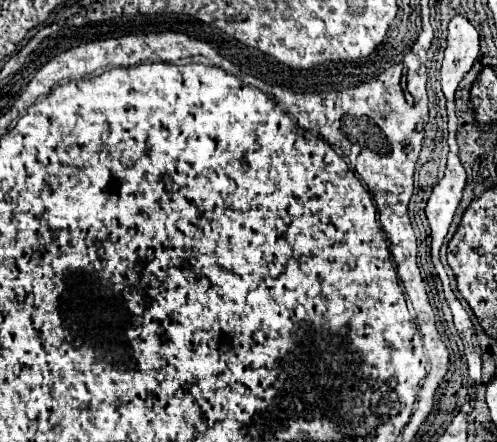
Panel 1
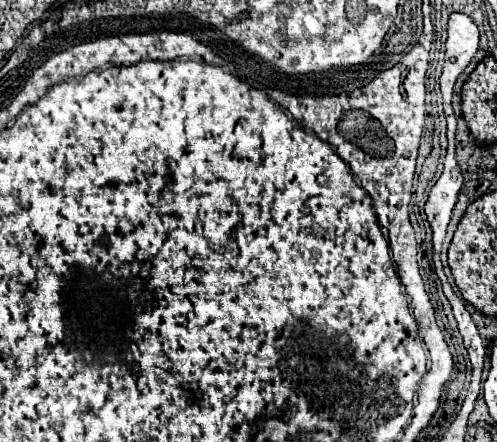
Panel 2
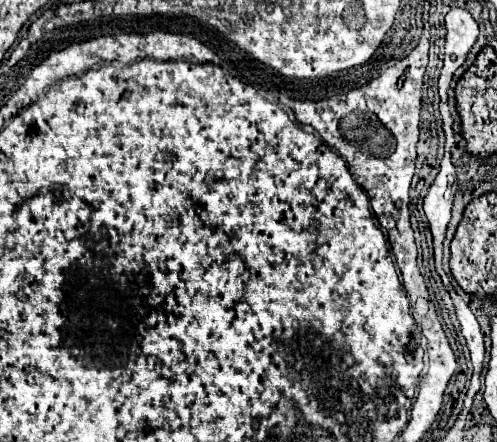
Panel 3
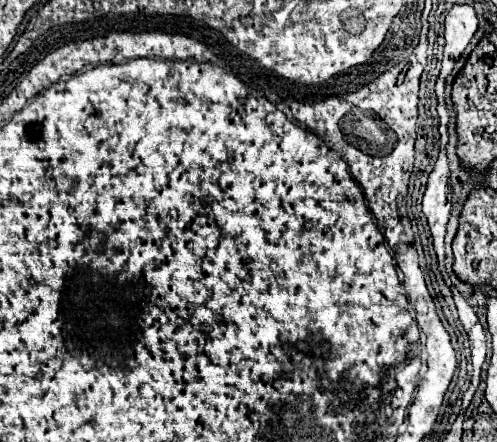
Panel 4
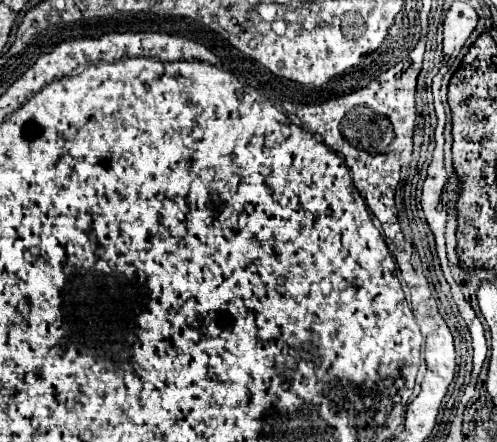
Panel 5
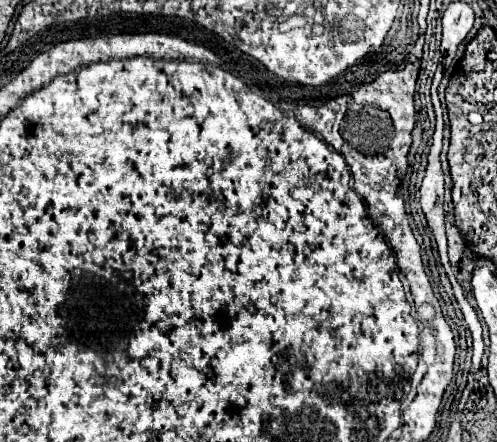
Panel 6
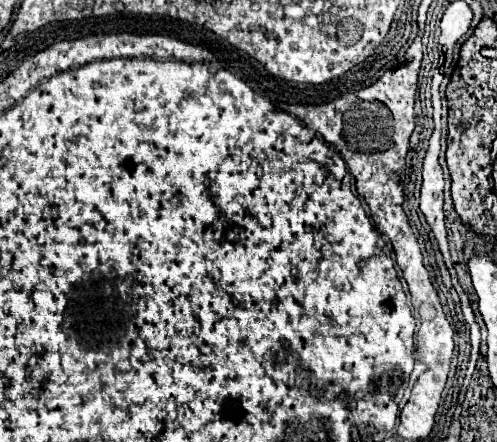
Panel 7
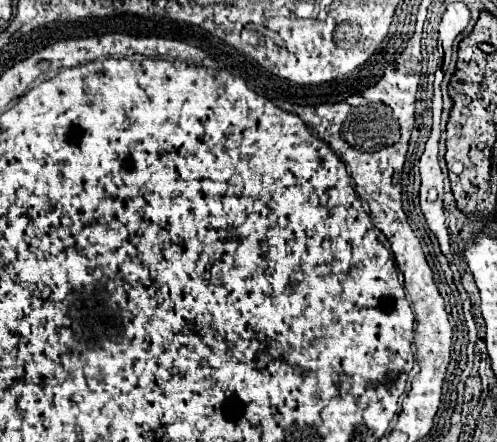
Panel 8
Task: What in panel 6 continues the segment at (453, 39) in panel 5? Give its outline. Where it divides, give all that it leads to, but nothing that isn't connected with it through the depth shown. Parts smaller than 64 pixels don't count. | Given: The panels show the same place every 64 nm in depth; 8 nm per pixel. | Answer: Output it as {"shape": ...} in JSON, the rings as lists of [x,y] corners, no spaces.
{"shape":[[[452,2],[442,19],[440,50],[446,55],[456,55],[458,45],[474,26],[474,10],[466,2]]]}

